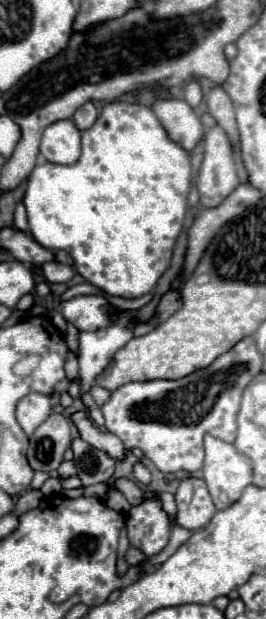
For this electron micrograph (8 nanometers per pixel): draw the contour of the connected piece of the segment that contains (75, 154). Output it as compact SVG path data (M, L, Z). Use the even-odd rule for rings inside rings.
M73 121L51 123L41 139L41 155L51 163L71 165L81 155L81 131Z

